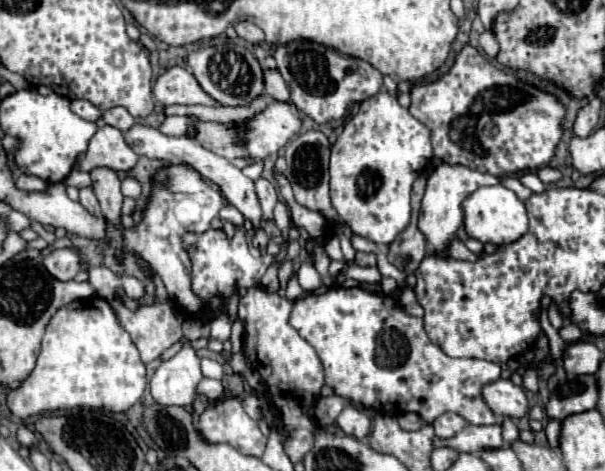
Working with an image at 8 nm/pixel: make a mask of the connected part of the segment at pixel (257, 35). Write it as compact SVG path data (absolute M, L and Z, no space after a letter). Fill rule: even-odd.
M238 22L234 26L236 34L242 38L242 40L248 40L252 44L260 44L264 42L264 32L254 24L254 22Z

